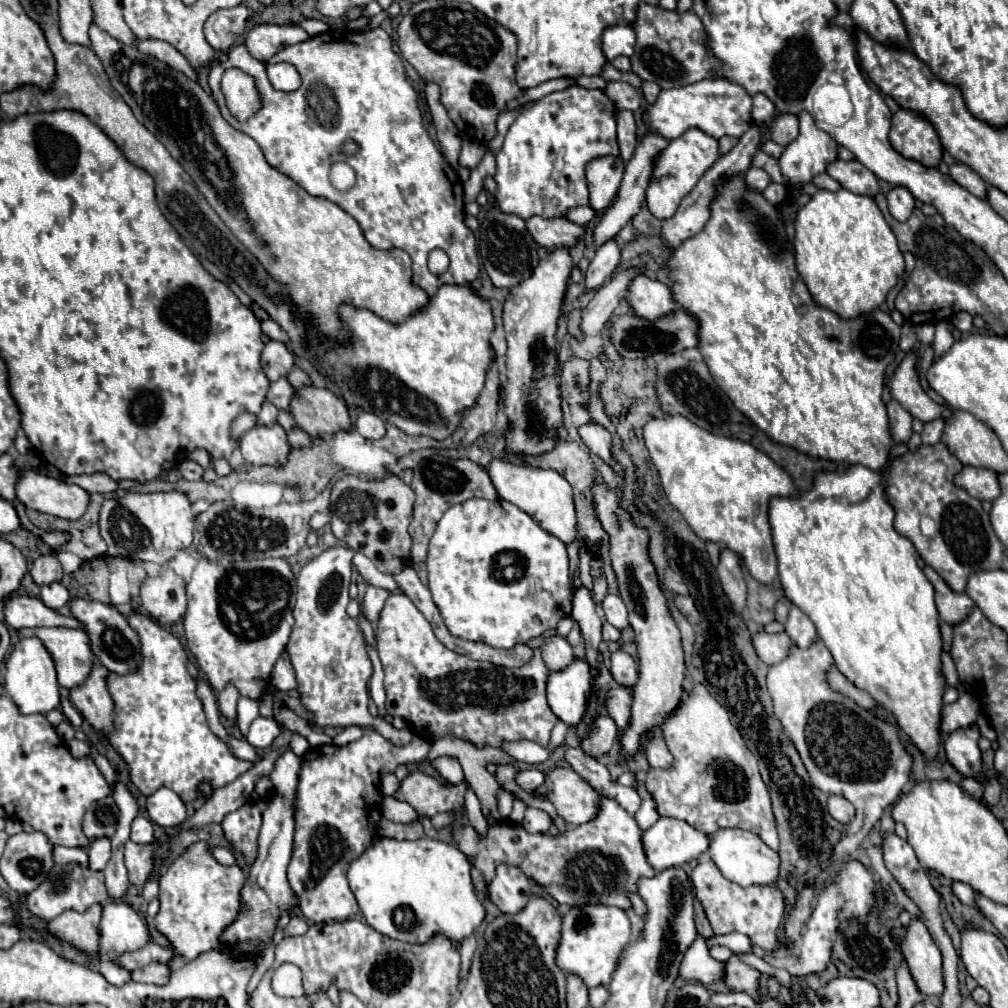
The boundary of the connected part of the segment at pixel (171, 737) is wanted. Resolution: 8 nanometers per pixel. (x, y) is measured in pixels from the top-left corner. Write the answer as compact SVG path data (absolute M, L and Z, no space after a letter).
M133 612L129 616L129 624L135 628L135 632L141 638L143 662L135 674L127 674L127 676L109 674L109 692L115 700L115 710L117 710L117 730L109 736L109 740L111 746L129 764L129 774L133 784L145 796L151 796L155 790L165 786L171 788L175 794L179 794L183 802L191 802L197 798L195 788L199 782L209 782L213 788L221 788L233 782L243 772L247 772L249 768L253 768L253 762L239 760L231 752L227 742L223 742L209 730L201 700L195 694L195 680L185 668L187 654L183 652L181 642L149 616Z

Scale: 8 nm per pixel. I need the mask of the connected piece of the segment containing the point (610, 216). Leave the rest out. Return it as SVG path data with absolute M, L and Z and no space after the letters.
M645 132L643 140L637 144L633 158L625 164L625 174L623 174L623 182L619 188L619 194L613 202L613 206L601 216L597 228L595 228L595 242L597 246L601 246L603 242L611 240L635 214L639 214L641 204L645 200L645 192L647 192L647 184L651 182L651 164L655 164L655 156L659 156L659 152L663 148L667 148L669 140L663 140L663 136L655 136L655 132Z

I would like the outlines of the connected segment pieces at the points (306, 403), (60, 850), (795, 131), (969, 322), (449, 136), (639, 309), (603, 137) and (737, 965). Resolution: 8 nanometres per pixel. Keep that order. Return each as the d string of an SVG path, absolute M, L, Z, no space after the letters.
M305 386L291 400L291 414L301 430L311 438L323 438L341 430L351 430L351 418L345 400L329 388Z
M53 846L55 852L55 864L65 864L65 862L81 862L87 864L87 852L81 848L63 848L63 846Z
M781 114L779 118L775 118L769 132L771 132L771 140L775 140L781 146L787 146L791 144L791 140L795 140L795 136L799 136L799 118Z
M959 312L959 314L955 314L955 316L951 318L951 322L953 322L963 334L967 334L967 332L973 330L973 318L971 318L967 312Z
M435 82L425 87L427 104L437 133L437 140L446 161L455 169L459 168L458 159L461 152L461 137L447 110L440 102L440 88Z
M643 274L631 282L627 300L635 314L643 316L645 320L659 320L659 316L667 316L667 312L675 312L677 308L675 296L671 296L671 288Z
M573 84L561 92L553 92L531 108L525 108L517 120L511 124L503 148L497 154L497 204L503 212L517 214L525 220L531 216L555 218L565 216L569 208L589 204L589 188L585 168L591 160L603 156L617 156L617 134L615 134L615 104L607 98L603 90L587 90L579 84Z
M733 954L725 964L725 986L733 992L745 992L749 996L761 996L759 990L761 972L747 966L739 954Z

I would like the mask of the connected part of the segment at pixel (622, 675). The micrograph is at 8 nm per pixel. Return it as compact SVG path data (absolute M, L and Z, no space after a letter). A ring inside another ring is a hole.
M621 650L613 652L611 654L611 674L617 684L633 688L639 680L639 664L633 656L629 656Z

